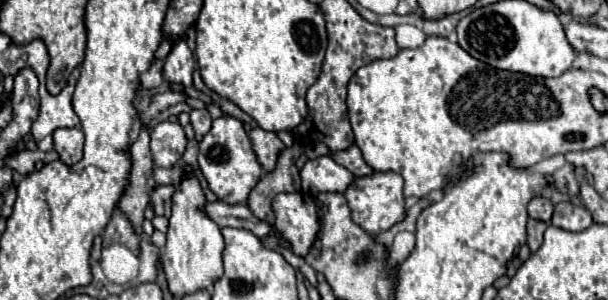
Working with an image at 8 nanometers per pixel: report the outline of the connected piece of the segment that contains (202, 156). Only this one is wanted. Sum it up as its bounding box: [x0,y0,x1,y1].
[199,116,263,204]

